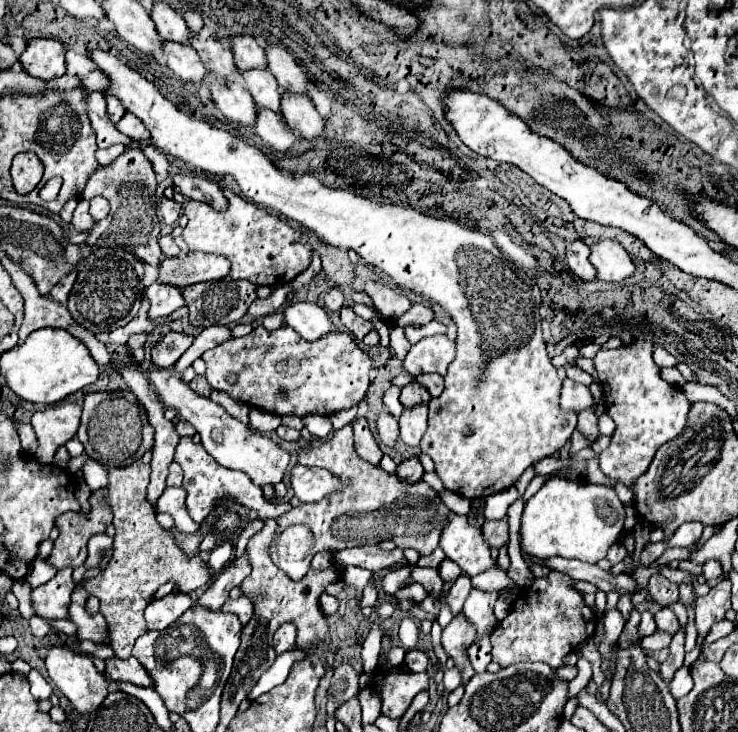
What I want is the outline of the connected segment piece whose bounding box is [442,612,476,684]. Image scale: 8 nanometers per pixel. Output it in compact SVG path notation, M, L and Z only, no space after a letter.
M458 612L454 620L442 630L442 646L446 654L454 660L454 666L460 670L462 684L466 684L476 674L466 656L466 648L472 644L474 638L476 638L476 628L472 628L468 620L464 620L464 612Z

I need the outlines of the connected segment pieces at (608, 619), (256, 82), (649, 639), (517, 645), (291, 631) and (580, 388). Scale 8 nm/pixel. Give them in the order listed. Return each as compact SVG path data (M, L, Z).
M616 608L608 610L604 616L604 638L598 644L598 652L602 658L612 658L608 654L612 654L612 646L618 644L618 636L620 636L622 628L624 628L622 614Z
M244 70L242 78L260 108L280 112L280 88L268 70Z
M656 632L656 634L652 634L652 636L646 636L644 640L642 640L642 648L644 650L662 650L662 648L666 648L668 644L670 644L670 640L672 640L672 636L670 634L666 634L666 632Z
M550 570L548 576L536 578L534 584L530 584L530 588L512 602L510 614L504 618L500 628L496 628L494 642L492 642L492 660L498 662L502 668L516 664L516 662L530 660L530 662L544 662L556 670L556 668L564 666L564 656L574 652L580 642L588 640L594 630L596 630L596 616L594 616L592 608L588 608L584 604L582 596L578 602L578 590L574 588L574 580L570 576L566 576L564 572Z
M282 624L280 630L274 634L274 650L276 654L282 654L286 650L296 648L296 626L294 624Z
M564 380L562 384L562 392L560 392L560 406L564 410L574 410L580 412L588 406L594 404L594 398L590 394L590 390L584 384L578 384L574 380Z

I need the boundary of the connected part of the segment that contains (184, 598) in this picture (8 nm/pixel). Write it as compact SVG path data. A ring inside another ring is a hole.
M172 592L172 594L164 596L164 598L152 600L146 606L146 612L144 612L148 630L164 630L164 628L168 628L190 606L192 606L192 600L184 592Z

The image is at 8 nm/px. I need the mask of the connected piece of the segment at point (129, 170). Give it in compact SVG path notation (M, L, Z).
M128 148L122 156L118 156L110 166L98 168L86 184L114 184L114 202L108 214L108 222L96 222L94 230L88 232L88 246L108 246L108 248L124 248L138 256L142 262L160 266L162 252L158 246L160 236L160 220L156 216L156 176L152 164L142 154L142 150Z

